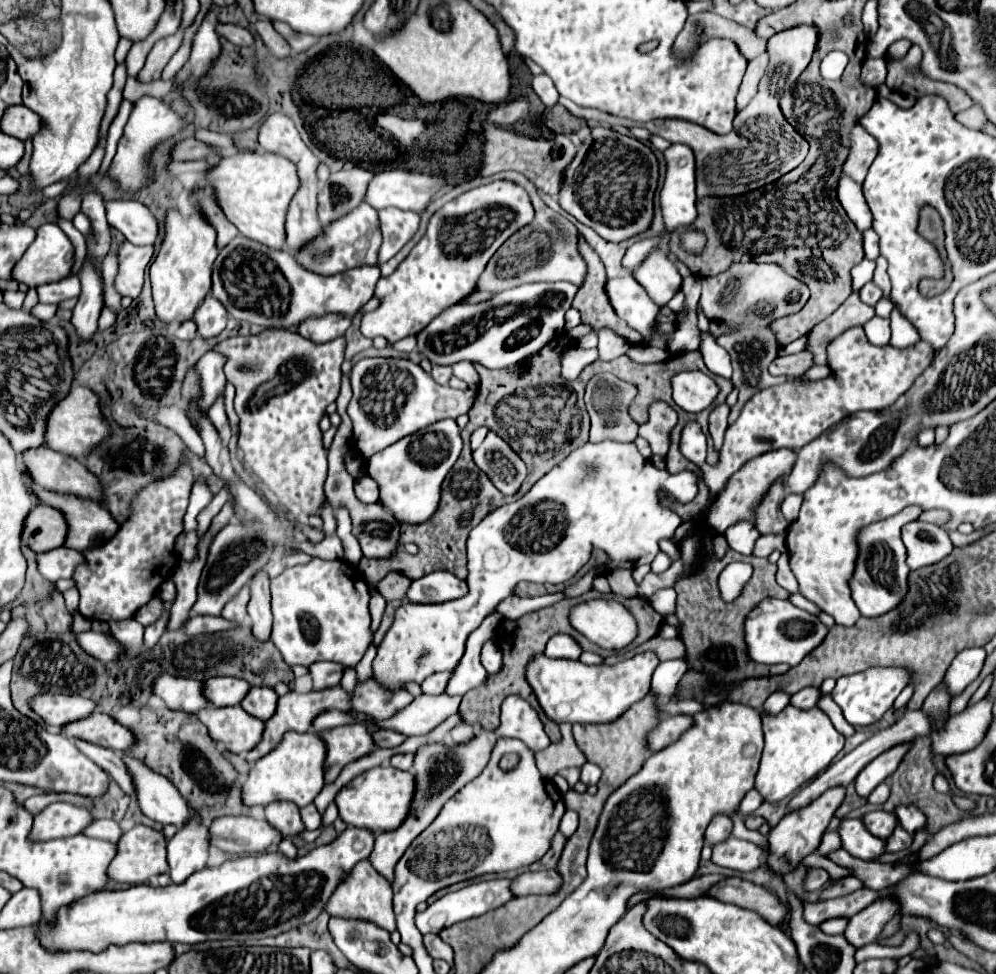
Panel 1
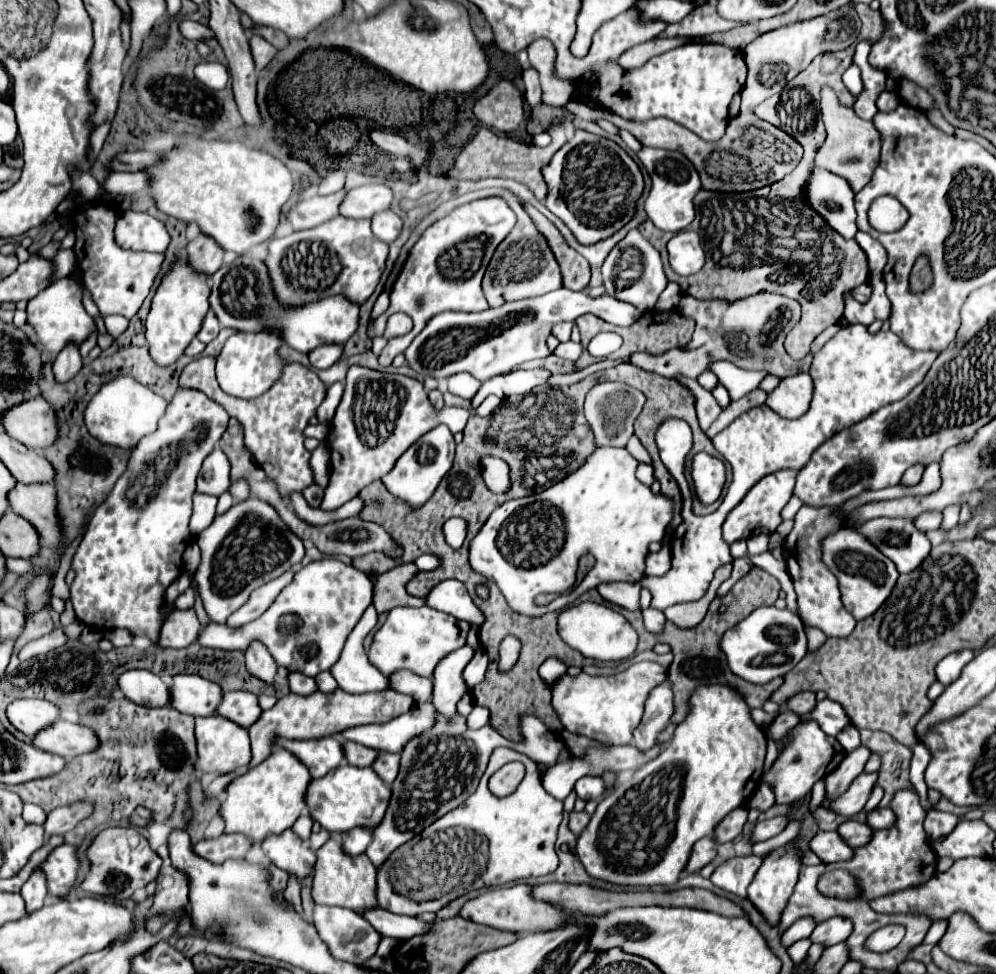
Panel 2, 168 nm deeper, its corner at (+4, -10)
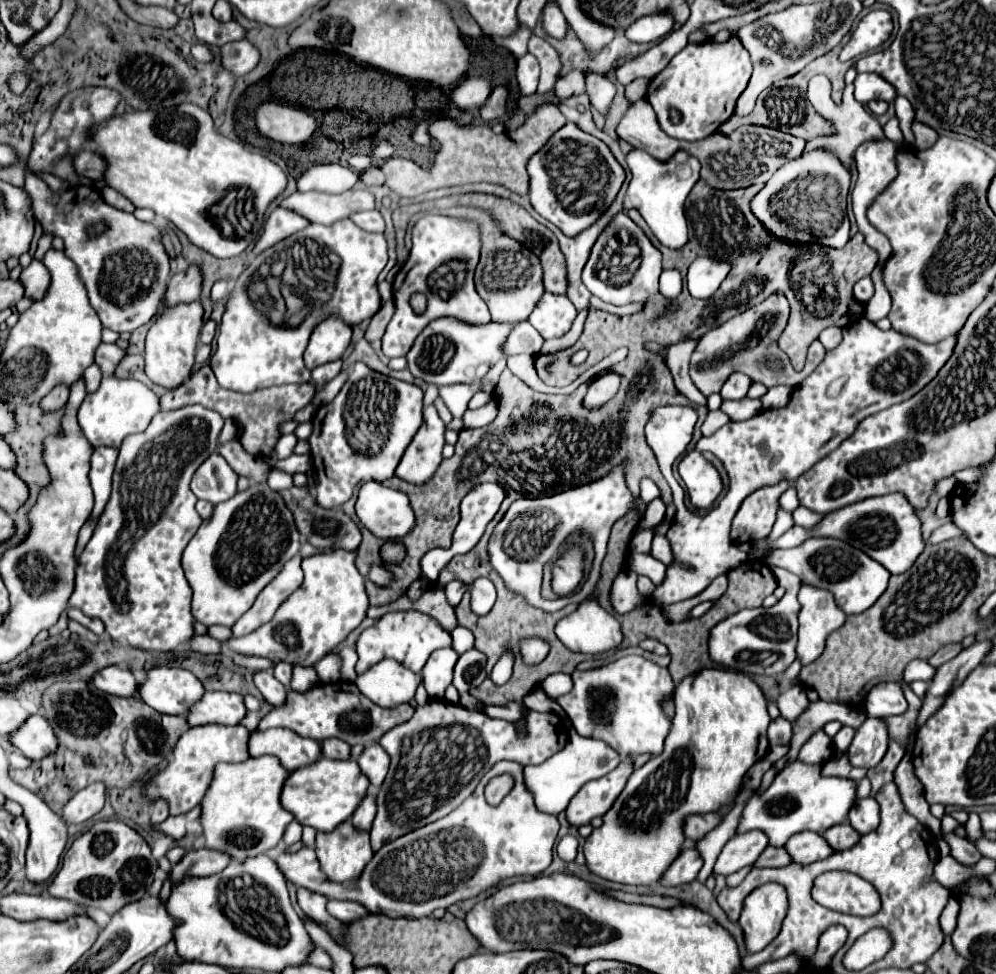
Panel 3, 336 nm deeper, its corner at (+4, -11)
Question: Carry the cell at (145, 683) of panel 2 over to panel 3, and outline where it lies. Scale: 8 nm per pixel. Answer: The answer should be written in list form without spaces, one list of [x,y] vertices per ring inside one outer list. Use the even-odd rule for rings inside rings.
[[[115,665],[93,673],[91,683],[101,691],[115,693],[119,697],[133,695],[135,685],[137,685],[137,681],[135,681],[135,677],[133,677],[133,673],[129,669],[121,669],[121,667],[115,667]]]

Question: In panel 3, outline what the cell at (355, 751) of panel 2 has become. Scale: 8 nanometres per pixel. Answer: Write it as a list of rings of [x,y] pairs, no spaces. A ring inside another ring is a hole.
[[[329,737],[321,741],[321,753],[323,757],[329,759],[349,759],[349,745],[343,745],[343,741],[339,741],[337,737]]]

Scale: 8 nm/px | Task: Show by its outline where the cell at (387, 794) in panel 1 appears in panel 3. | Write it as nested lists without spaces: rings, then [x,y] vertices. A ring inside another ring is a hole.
[[[321,757],[315,763],[303,765],[289,773],[281,789],[281,807],[293,813],[293,817],[301,825],[309,825],[317,831],[333,831],[339,823],[351,817],[359,801],[365,797],[367,789],[369,789],[369,781],[367,777],[363,777],[355,761],[351,759],[335,761],[335,759]]]

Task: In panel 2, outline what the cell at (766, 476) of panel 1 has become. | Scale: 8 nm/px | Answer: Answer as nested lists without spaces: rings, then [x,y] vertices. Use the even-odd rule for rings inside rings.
[[[781,470],[773,472],[769,476],[763,476],[751,492],[745,494],[745,498],[727,514],[727,520],[723,522],[723,536],[729,536],[729,544],[737,540],[747,540],[757,534],[773,534],[775,528],[781,524],[781,510],[793,496],[793,486],[795,486],[795,470]]]

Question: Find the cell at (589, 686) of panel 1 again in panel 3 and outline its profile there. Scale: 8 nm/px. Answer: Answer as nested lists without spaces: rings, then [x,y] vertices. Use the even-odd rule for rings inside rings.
[[[629,655],[629,657],[621,657],[603,667],[597,667],[597,669],[573,671],[571,679],[573,679],[573,689],[569,693],[557,697],[557,703],[569,715],[575,731],[581,737],[601,739],[611,749],[615,749],[619,755],[635,757],[635,755],[649,753],[651,757],[657,757],[663,751],[665,737],[669,735],[669,729],[671,729],[671,719],[665,715],[663,703],[673,695],[673,689],[675,689],[675,683],[665,667],[659,667],[643,657]]]

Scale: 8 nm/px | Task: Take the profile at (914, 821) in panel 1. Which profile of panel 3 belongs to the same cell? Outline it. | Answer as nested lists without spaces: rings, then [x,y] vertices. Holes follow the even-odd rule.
[[[865,797],[865,799],[859,799],[853,803],[849,815],[849,825],[859,833],[859,835],[865,835],[873,829],[877,829],[879,825],[879,805],[873,797]]]

